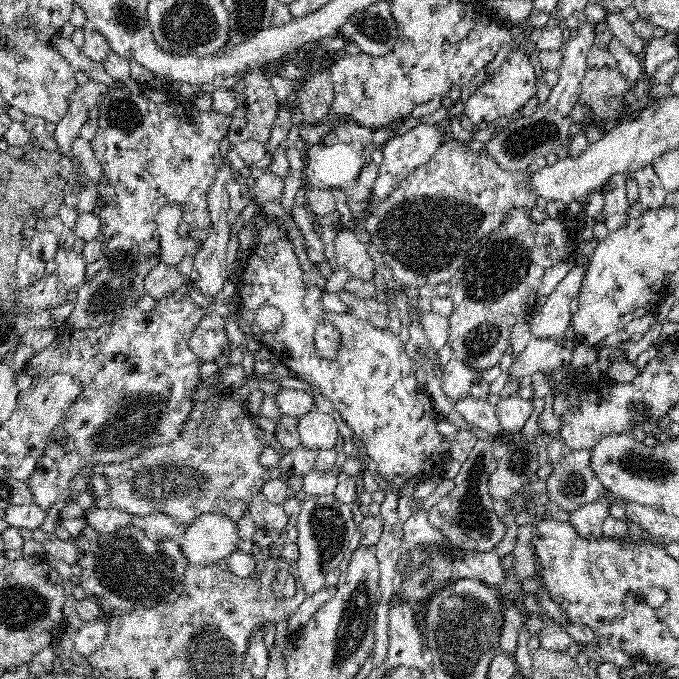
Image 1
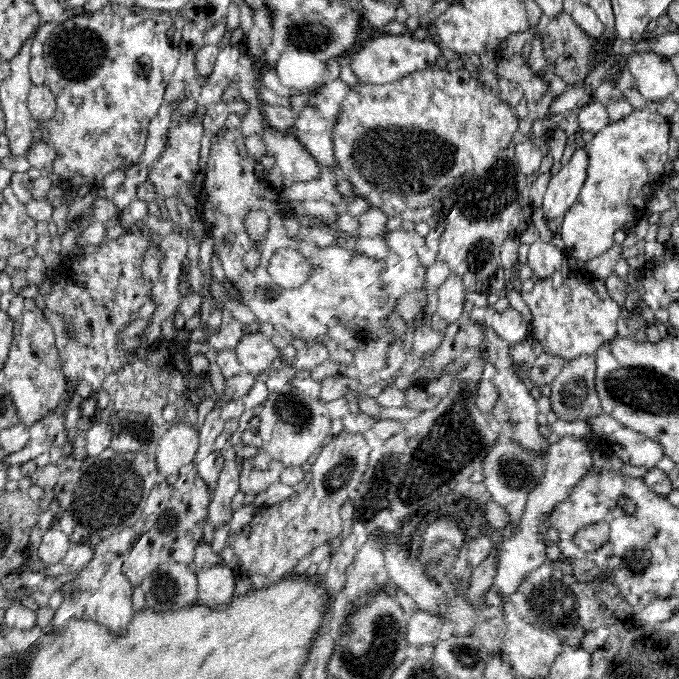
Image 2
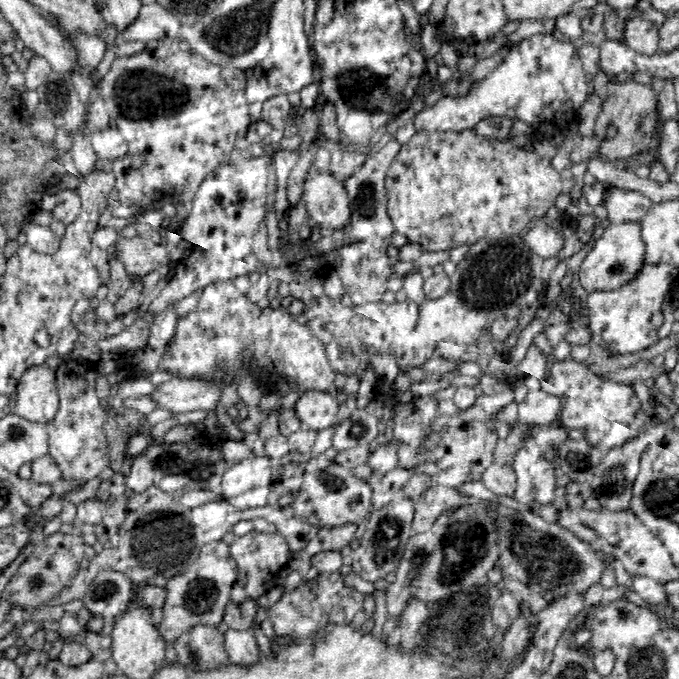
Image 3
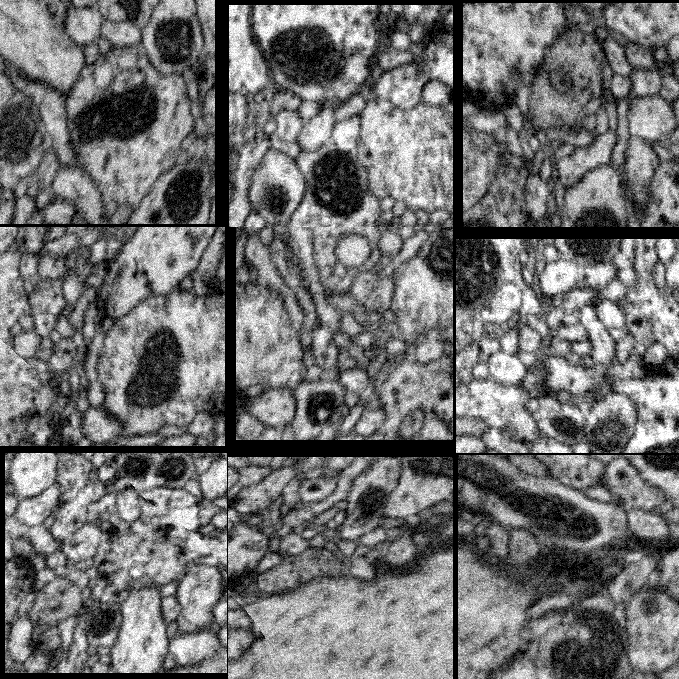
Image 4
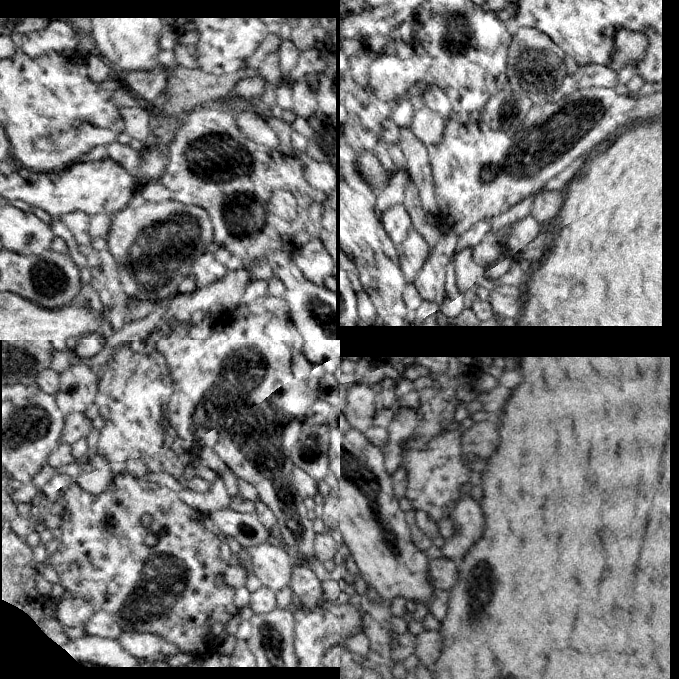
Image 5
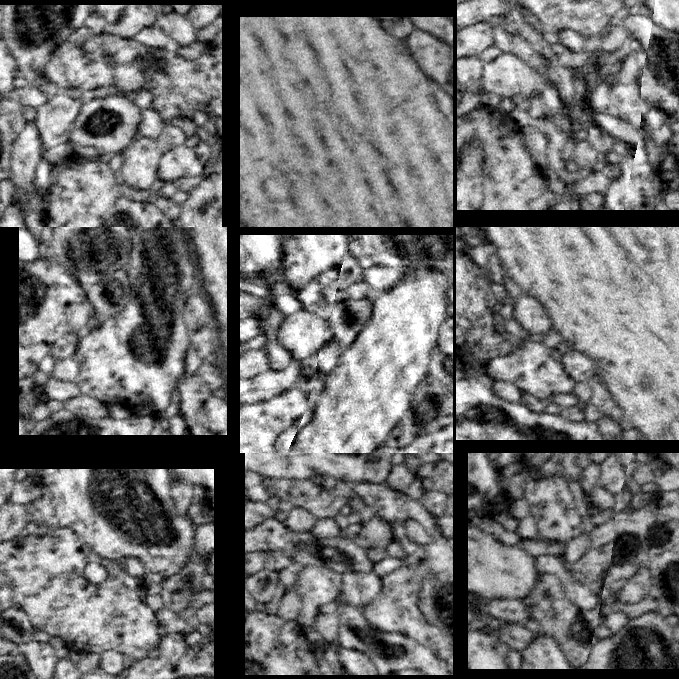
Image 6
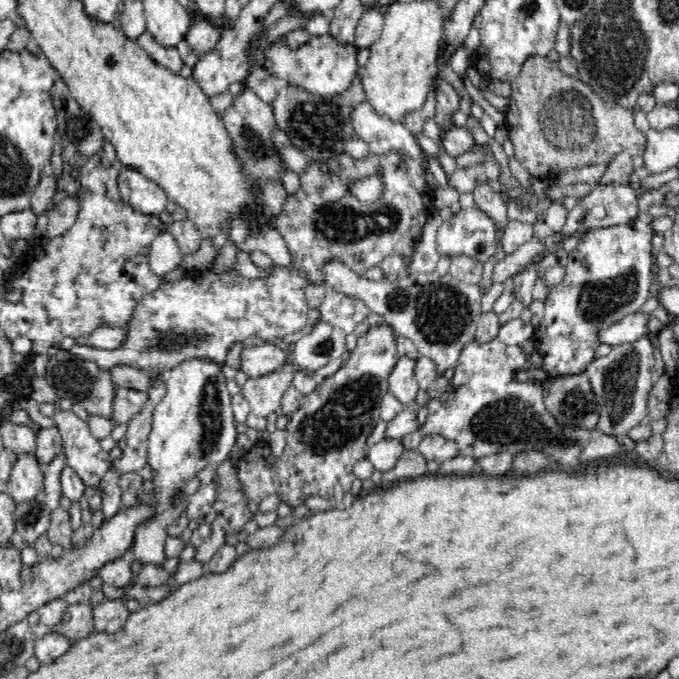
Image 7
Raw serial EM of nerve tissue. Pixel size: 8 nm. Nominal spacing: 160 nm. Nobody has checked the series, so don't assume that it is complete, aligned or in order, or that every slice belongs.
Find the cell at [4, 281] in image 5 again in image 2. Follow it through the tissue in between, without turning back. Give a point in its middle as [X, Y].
[110, 71]

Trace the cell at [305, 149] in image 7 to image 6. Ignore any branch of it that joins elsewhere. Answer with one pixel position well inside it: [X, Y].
[579, 632]

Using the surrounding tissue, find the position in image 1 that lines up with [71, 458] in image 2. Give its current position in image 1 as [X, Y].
[81, 527]

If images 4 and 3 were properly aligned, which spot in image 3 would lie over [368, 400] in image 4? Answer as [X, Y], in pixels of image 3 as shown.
[396, 432]

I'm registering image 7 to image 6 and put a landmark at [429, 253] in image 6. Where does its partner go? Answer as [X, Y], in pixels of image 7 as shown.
[224, 172]

